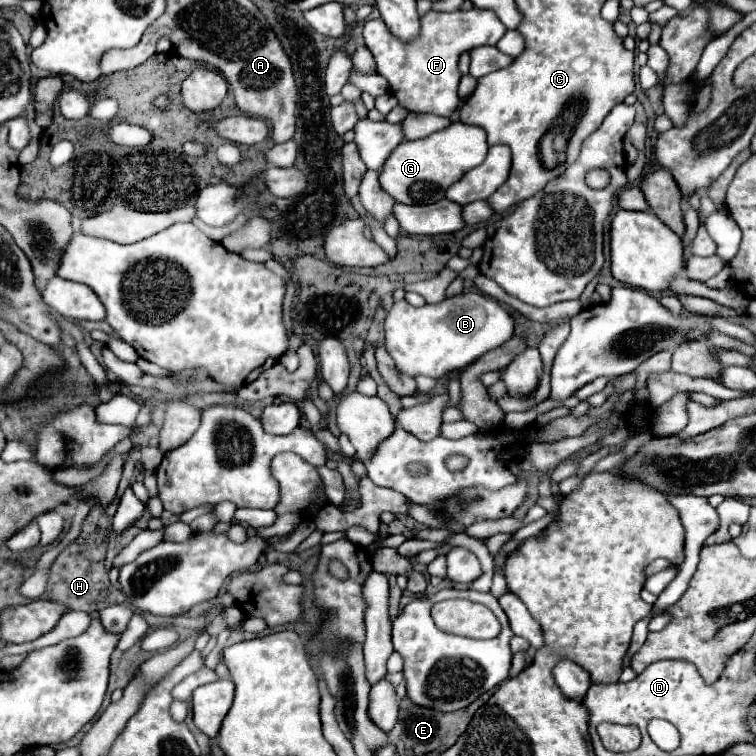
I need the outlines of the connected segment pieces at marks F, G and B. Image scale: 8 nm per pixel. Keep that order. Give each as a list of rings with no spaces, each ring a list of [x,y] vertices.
[[[471,8],[469,12],[435,12],[429,10],[421,16],[421,32],[415,40],[403,42],[393,36],[383,18],[367,20],[363,26],[365,46],[371,50],[377,62],[377,72],[389,82],[391,94],[399,100],[399,106],[409,112],[429,112],[437,116],[451,116],[459,106],[457,88],[461,82],[461,72],[457,72],[457,58],[461,52],[485,44],[497,44],[497,40],[507,32],[503,22],[491,14],[491,10]]]
[[[461,122],[451,124],[447,130],[439,134],[431,134],[431,138],[403,142],[391,158],[387,158],[387,166],[381,172],[381,186],[387,190],[395,202],[401,204],[431,204],[445,198],[445,192],[451,184],[463,178],[469,170],[477,168],[489,152],[487,138],[483,130],[477,126],[467,126]]]
[[[463,292],[453,298],[445,298],[439,304],[425,304],[421,308],[411,306],[407,300],[397,300],[385,318],[385,342],[383,346],[395,360],[395,368],[405,376],[429,376],[433,380],[451,376],[479,360],[489,350],[499,348],[513,336],[513,320],[505,308],[481,292]]]

